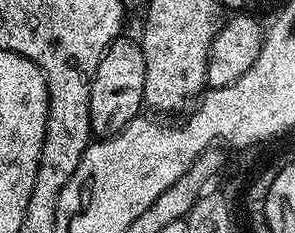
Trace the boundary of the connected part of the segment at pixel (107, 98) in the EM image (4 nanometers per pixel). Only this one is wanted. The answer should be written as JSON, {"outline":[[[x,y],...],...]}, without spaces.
{"outline":[[[127,37],[116,39],[106,49],[102,61],[98,61],[98,69],[92,78],[90,89],[90,131],[93,136],[108,139],[116,135],[131,119],[141,114],[140,107],[145,106],[144,86],[146,85],[146,57],[144,48]]]}

